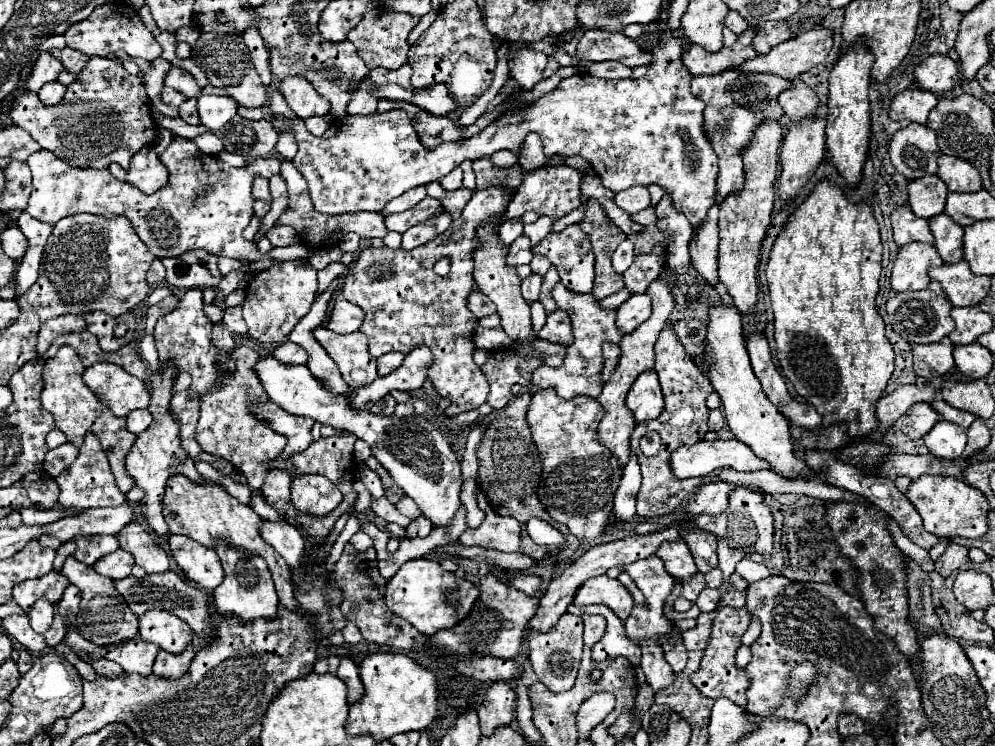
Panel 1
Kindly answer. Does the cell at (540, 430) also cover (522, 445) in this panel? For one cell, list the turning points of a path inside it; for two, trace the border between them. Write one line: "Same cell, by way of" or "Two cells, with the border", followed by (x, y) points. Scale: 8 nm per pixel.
Two cells, with the border (532, 396), (526, 419), (531, 431), (531, 438), (537, 447), (542, 462), (541, 479), (537, 494), (543, 508), (547, 510), (549, 516), (553, 519)

